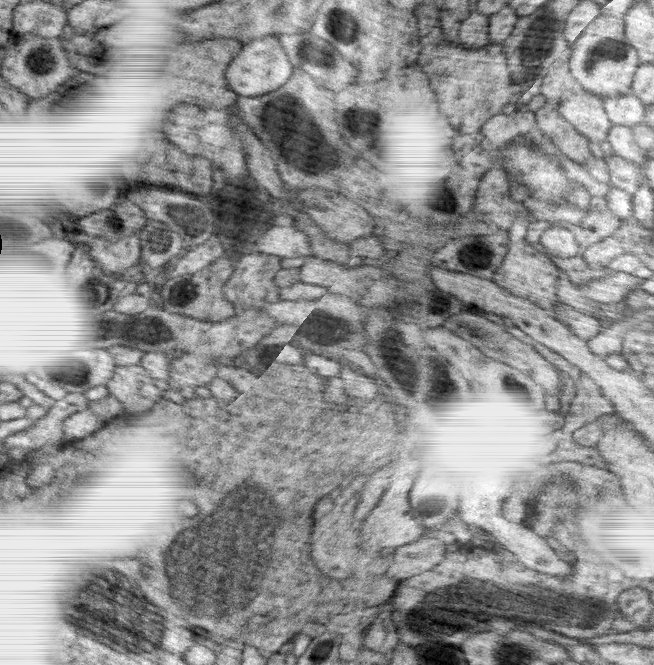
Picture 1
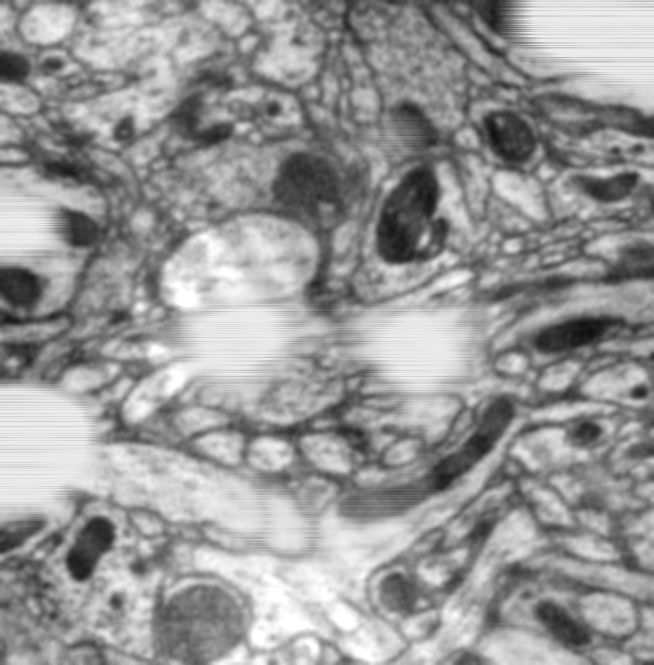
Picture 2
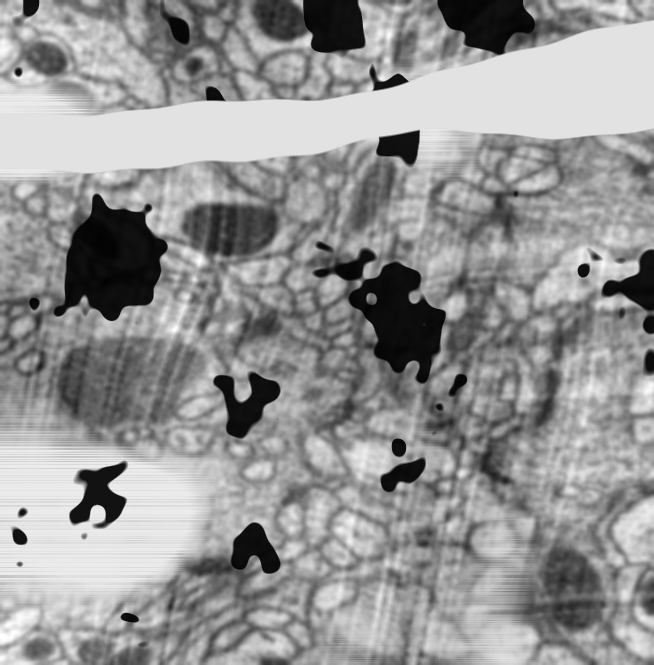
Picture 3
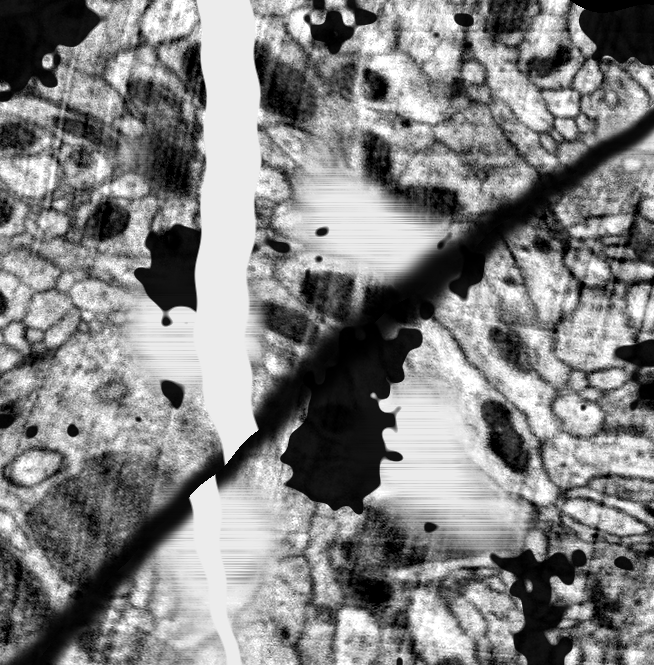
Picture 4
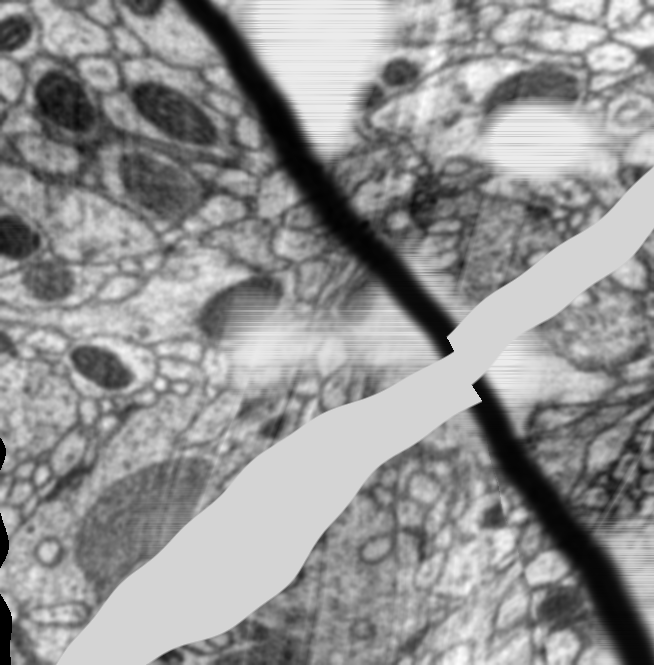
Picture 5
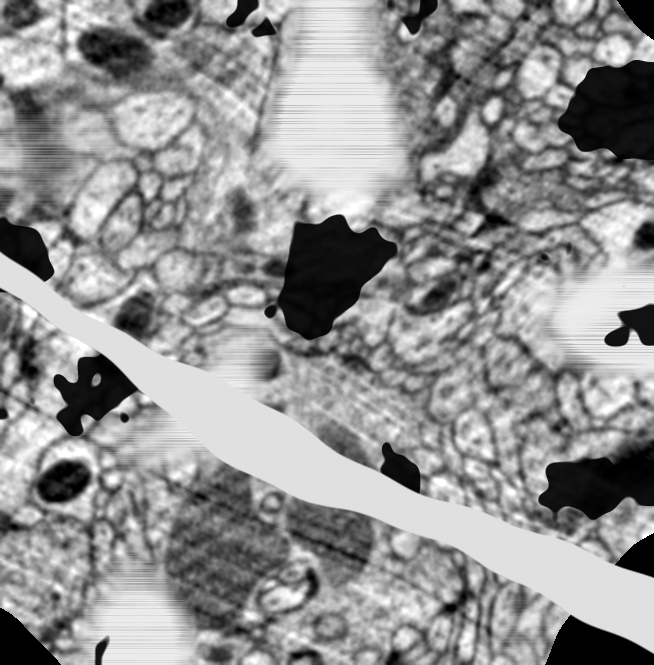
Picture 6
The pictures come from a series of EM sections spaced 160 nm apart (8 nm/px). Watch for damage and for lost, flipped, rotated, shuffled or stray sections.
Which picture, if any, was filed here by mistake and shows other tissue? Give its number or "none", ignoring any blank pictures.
2

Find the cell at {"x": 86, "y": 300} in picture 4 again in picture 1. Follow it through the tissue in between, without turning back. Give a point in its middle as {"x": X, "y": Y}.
{"x": 186, "y": 372}

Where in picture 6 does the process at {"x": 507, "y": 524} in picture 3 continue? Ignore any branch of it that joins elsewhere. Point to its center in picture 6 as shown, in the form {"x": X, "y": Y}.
{"x": 637, "y": 232}

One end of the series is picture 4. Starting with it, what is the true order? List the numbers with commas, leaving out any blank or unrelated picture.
4, 1, 6, 5, 3

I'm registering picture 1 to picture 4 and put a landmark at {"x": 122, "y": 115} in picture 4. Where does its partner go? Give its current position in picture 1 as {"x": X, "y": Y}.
{"x": 202, "y": 189}

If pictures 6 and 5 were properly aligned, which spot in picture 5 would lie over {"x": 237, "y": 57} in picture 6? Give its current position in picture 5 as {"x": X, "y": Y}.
{"x": 369, "y": 168}

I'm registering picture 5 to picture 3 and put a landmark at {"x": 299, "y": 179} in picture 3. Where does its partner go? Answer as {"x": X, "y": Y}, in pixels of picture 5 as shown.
{"x": 305, "y": 255}

